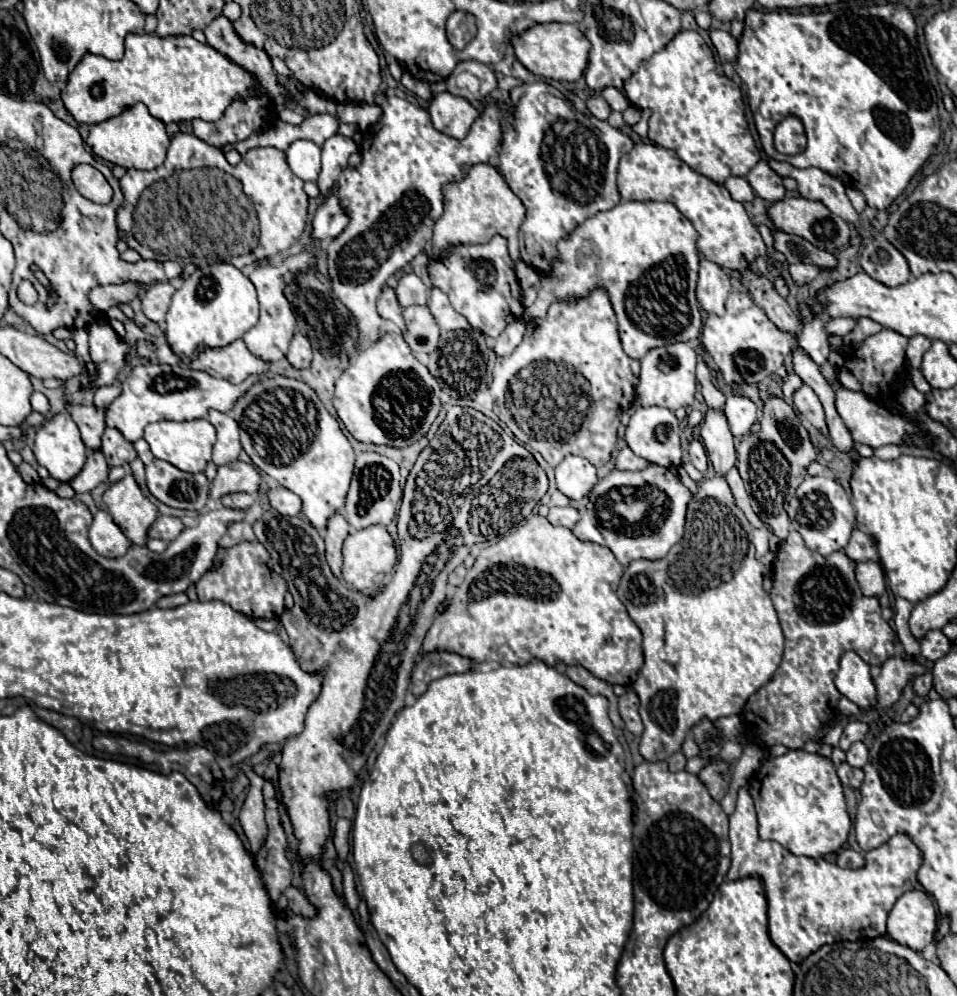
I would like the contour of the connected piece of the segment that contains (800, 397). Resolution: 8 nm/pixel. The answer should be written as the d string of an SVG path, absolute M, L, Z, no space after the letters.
M803 385L795 397L793 397L799 413L823 435L823 437L829 437L829 431L827 431L827 425L825 425L825 411L823 411L823 405L821 401L817 399L817 395L811 391L811 387Z

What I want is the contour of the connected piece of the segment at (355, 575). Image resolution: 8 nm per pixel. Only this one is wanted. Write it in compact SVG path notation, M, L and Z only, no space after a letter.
M373 525L367 529L355 531L343 543L341 579L357 591L369 593L369 591L375 591L377 587L381 587L383 579L395 569L395 565L397 565L397 551L395 551L391 535L387 533L387 529L383 525Z

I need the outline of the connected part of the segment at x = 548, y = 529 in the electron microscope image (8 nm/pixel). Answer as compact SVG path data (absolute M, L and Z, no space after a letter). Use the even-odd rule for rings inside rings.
M539 514L529 515L523 523L479 553L463 583L447 597L449 605L435 615L425 635L423 651L445 649L465 655L475 663L527 665L531 659L539 659L549 667L557 663L581 665L591 675L611 685L631 685L643 665L643 649L639 627L617 599L621 575L623 567L607 547L579 541L571 529L555 527ZM471 587L481 589L481 599L471 597Z

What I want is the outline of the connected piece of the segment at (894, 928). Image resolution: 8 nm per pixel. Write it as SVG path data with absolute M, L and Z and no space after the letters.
M919 889L901 895L887 919L887 937L913 951L923 951L923 947L933 941L935 929L935 905L931 897Z

